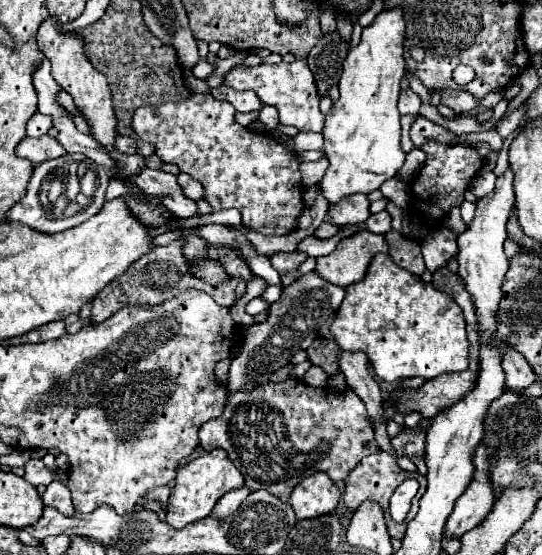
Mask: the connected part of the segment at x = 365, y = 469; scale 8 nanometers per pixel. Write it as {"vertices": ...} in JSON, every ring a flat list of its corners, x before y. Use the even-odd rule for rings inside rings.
{"vertices":[[377,451,377,453,369,455,369,457,361,459,361,463,347,475,347,479,345,479,345,495,343,495,343,501,345,501,345,505,347,505,347,509,349,509,351,513,355,513,357,507,359,507,363,501,375,501,375,503,379,503,381,509,383,509,383,513,385,513,385,523,387,523,389,535,395,537,395,539,403,539,405,529,407,529,407,523,417,515,419,499,421,499,423,493,425,493,425,477,423,477,423,475,419,475,417,471,415,471,415,473,403,471,403,469,397,465,397,459,393,459,393,455,389,455,389,453,385,453,385,451],[409,477,413,477,413,479,419,481,419,491,417,491,417,495,415,495,415,499,413,499,413,503,411,503,411,511,407,513,405,521,403,521,403,523,397,523,397,521,393,521,391,515,389,515,389,497,391,497,393,491,395,491,405,479,409,479]]}

